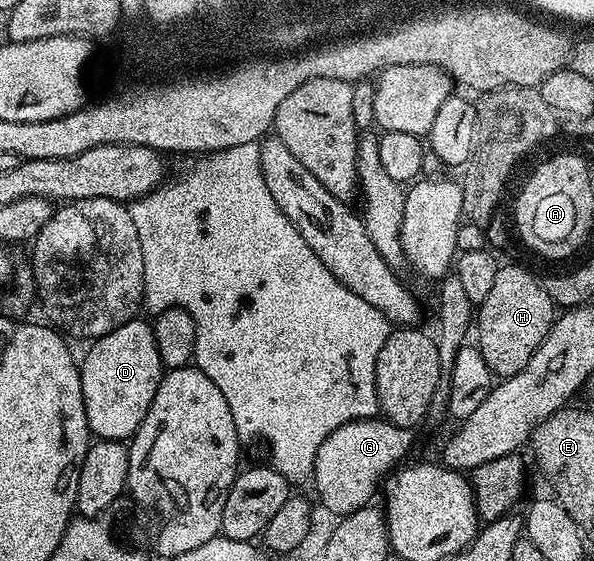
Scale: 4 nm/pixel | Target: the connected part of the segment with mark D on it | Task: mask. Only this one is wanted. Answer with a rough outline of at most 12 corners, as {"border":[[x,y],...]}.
{"border":[[152,325],[91,341],[79,366],[89,433],[127,441],[166,371]]}

